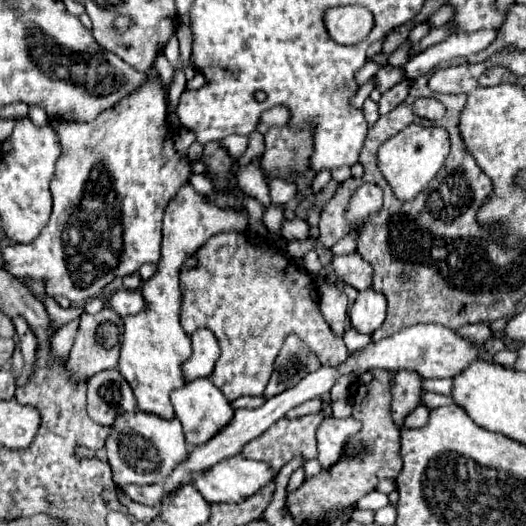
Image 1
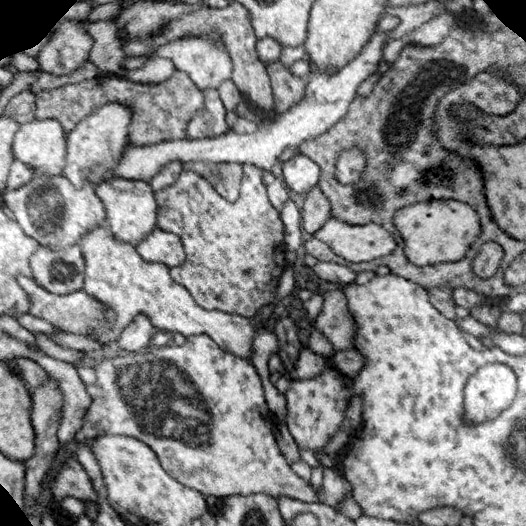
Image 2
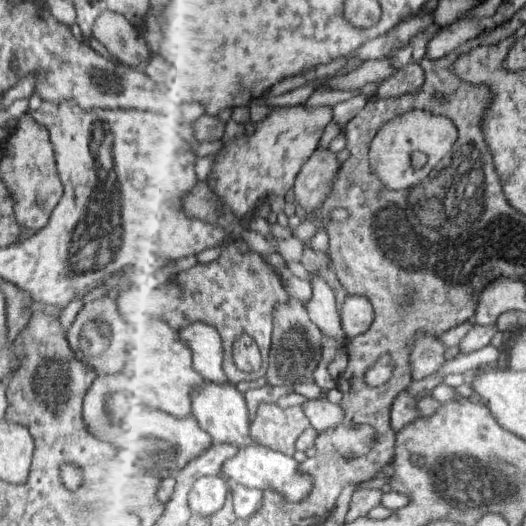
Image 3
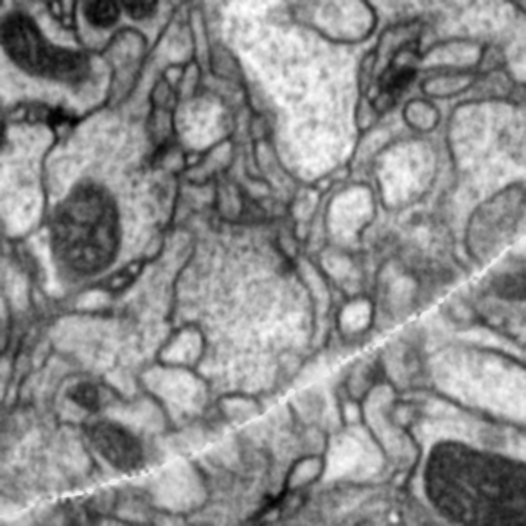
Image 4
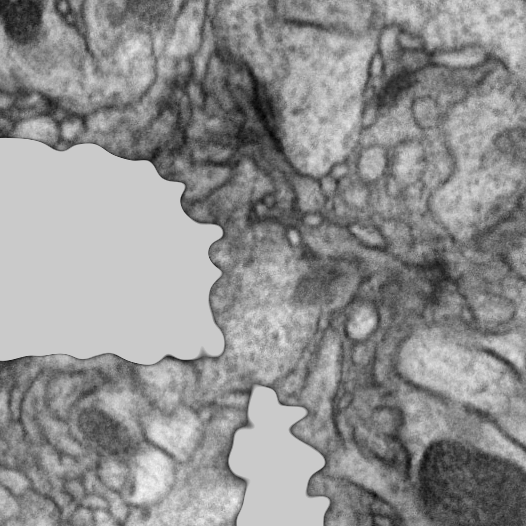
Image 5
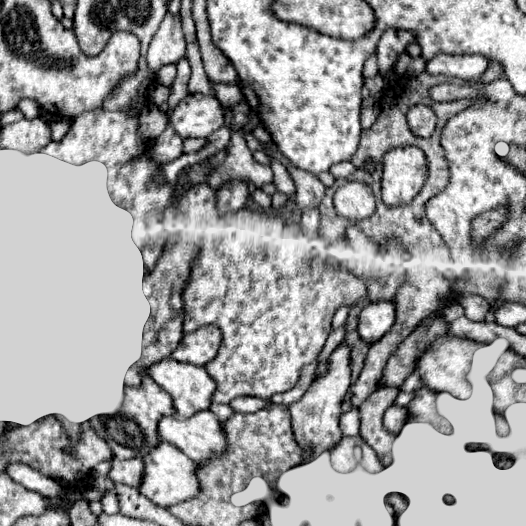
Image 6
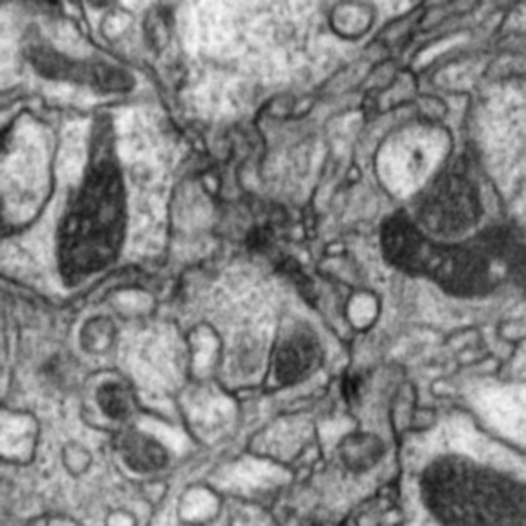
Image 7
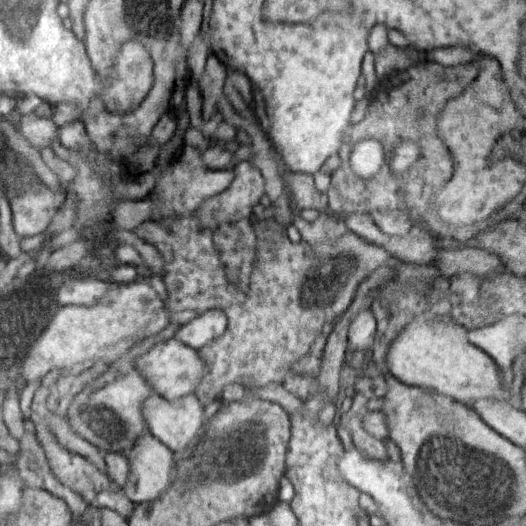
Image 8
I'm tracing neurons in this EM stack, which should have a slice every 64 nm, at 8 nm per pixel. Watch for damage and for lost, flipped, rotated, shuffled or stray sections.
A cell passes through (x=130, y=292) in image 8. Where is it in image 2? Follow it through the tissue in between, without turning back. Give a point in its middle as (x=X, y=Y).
(x=118, y=276)

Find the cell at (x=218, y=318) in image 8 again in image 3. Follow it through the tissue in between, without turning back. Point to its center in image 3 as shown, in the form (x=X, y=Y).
(x=204, y=341)

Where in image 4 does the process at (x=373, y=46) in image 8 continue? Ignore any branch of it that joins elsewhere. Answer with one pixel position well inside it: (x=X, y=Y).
(x=394, y=40)

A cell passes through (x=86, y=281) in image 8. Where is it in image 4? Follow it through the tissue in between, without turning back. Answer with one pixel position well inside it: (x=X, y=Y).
(x=99, y=299)

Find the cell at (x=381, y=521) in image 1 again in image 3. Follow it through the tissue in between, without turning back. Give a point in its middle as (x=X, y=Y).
(x=395, y=501)

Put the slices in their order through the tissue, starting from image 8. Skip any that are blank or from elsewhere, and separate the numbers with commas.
8, 5, 6, 4, 2, 1, 7, 3

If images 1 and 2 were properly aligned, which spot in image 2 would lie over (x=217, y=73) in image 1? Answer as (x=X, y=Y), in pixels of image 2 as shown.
(x=341, y=449)

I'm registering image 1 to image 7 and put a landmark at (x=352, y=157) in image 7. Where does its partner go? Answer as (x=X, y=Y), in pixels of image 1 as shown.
(x=355, y=155)

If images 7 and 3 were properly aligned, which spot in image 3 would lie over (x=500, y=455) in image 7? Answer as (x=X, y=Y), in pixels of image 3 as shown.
(x=503, y=441)

